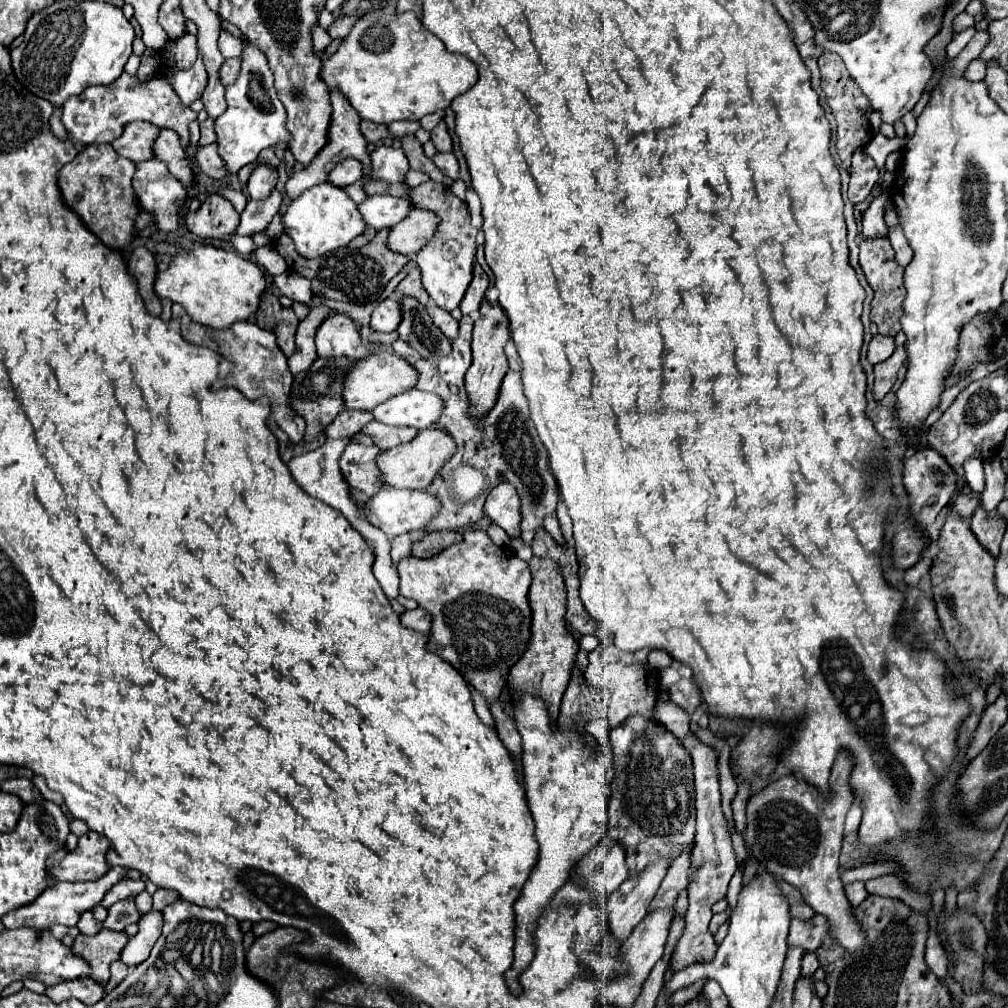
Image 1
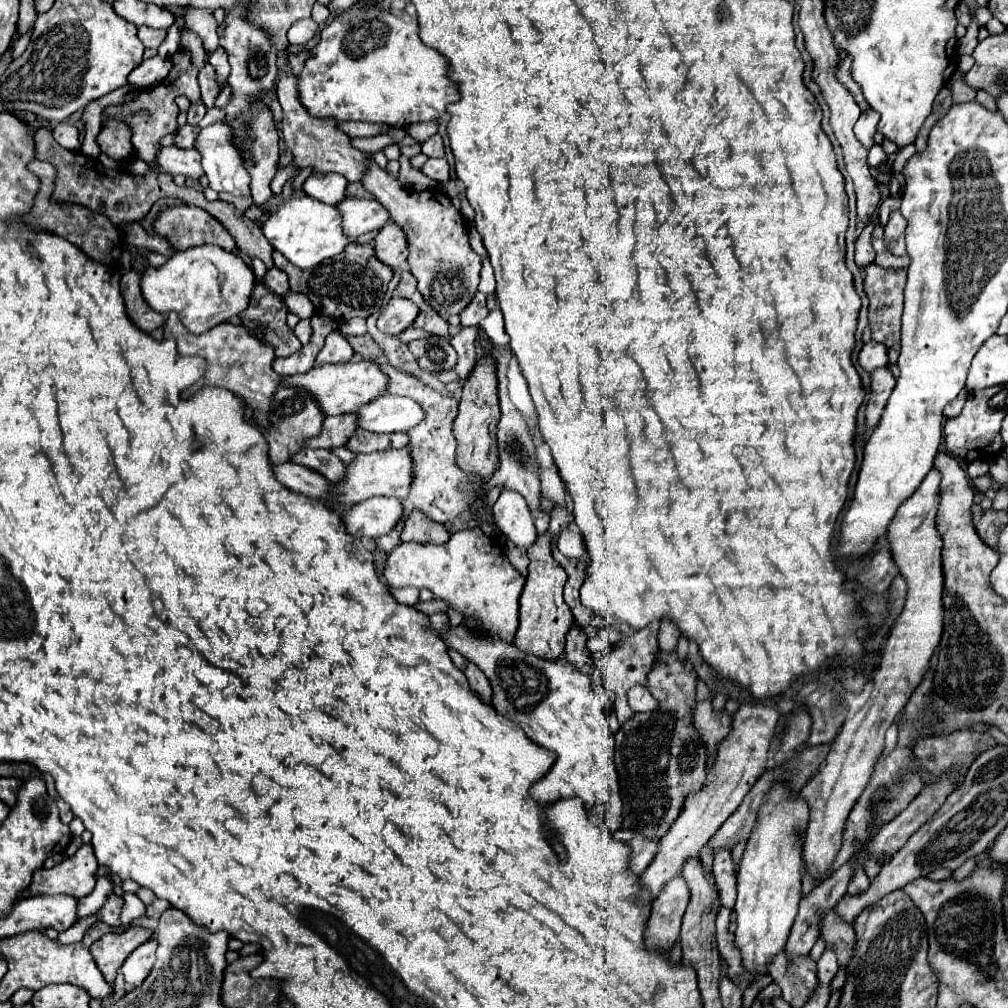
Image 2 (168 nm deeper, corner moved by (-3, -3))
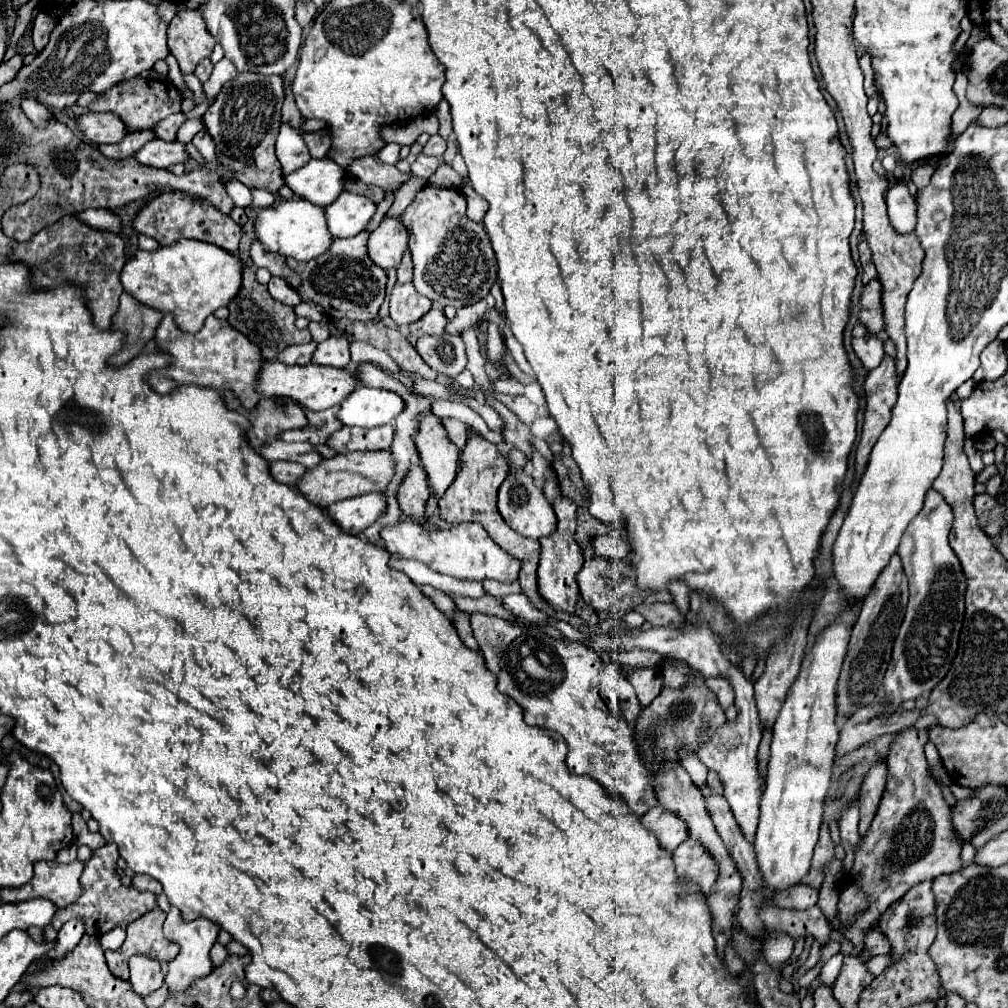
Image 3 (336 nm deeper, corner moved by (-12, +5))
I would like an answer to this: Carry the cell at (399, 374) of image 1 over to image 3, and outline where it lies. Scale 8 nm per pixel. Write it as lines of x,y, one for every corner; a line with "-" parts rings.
266,360
262,364
262,370
260,370
258,382
256,382
256,390
262,398
272,398
272,396
290,398
296,404
300,404
304,410
310,410
310,412
338,406
356,386
358,386
356,378
352,374
348,374
346,370
336,370
330,366
316,366
316,364
288,366
278,360

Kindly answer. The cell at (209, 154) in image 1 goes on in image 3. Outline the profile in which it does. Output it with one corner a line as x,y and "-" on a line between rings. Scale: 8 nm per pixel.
150,140
146,142
136,154
134,158
146,166
154,166
154,168
168,168
172,164
180,164
188,158
188,154
184,152
184,144
176,142
164,142
164,140

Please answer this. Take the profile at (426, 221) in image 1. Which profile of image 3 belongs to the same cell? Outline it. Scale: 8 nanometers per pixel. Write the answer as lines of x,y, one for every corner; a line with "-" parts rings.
384,218
370,234
366,246
370,260
376,262
376,266
382,266
382,270
390,270
400,264
400,258
408,248
408,232
396,218

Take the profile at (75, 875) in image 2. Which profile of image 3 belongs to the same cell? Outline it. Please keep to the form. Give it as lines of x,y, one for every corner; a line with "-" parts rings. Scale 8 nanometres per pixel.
74,860
70,864
60,862
34,862
34,876
30,880
32,896
46,898
54,902
58,908
66,908
72,904
80,894
80,874
84,862

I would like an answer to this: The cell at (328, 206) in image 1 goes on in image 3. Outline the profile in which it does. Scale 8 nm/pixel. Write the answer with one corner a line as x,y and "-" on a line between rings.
284,200
276,206
262,208
254,220
256,240
264,244
270,254
292,256
296,260
312,260
330,248
332,236
326,228
324,208
310,204
308,200

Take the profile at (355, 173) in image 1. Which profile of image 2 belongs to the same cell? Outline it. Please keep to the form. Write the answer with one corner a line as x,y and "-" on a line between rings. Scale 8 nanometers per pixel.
311,174
303,184
303,190
325,204
339,204
345,198
347,184
349,182
345,182
341,174

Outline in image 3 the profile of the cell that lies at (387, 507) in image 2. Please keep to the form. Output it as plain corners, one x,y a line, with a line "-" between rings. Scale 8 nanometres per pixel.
364,494
358,498
348,498
346,502
334,502
326,508
326,514
334,524
338,524
348,534
360,534
372,522
376,522
386,510
386,500
382,494

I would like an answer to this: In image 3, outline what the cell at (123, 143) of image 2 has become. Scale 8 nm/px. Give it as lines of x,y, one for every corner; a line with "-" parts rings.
82,112
76,118
78,130
96,146
120,142
126,136
126,126
116,114
106,112

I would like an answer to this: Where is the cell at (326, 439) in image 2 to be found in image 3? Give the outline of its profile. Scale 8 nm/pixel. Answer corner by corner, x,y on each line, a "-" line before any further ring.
338,408
322,410
322,412
308,412
306,420
308,424
302,430
290,430
284,432
280,438
286,442
310,442
310,444
324,444
328,436
342,428
342,424
336,420

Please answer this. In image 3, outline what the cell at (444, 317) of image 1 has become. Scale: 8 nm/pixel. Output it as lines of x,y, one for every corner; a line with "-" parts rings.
432,308
424,318
420,318
418,322
410,324
410,338
420,338
420,336
438,336
444,334
444,326
446,326
446,316
442,310

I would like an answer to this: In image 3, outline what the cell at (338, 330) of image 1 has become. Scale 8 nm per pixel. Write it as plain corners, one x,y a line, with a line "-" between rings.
330,336
326,342
320,342
316,346
312,364
320,366
334,366
334,368
346,368
350,364
350,342
344,336

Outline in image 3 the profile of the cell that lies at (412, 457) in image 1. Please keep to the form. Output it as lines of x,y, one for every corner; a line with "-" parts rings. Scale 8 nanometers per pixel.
388,450
378,452
350,452
338,454
334,458
322,460
318,466
310,468
296,484
296,490
312,504
326,508
338,500
352,496
362,496
368,492
382,492
394,476
394,460

